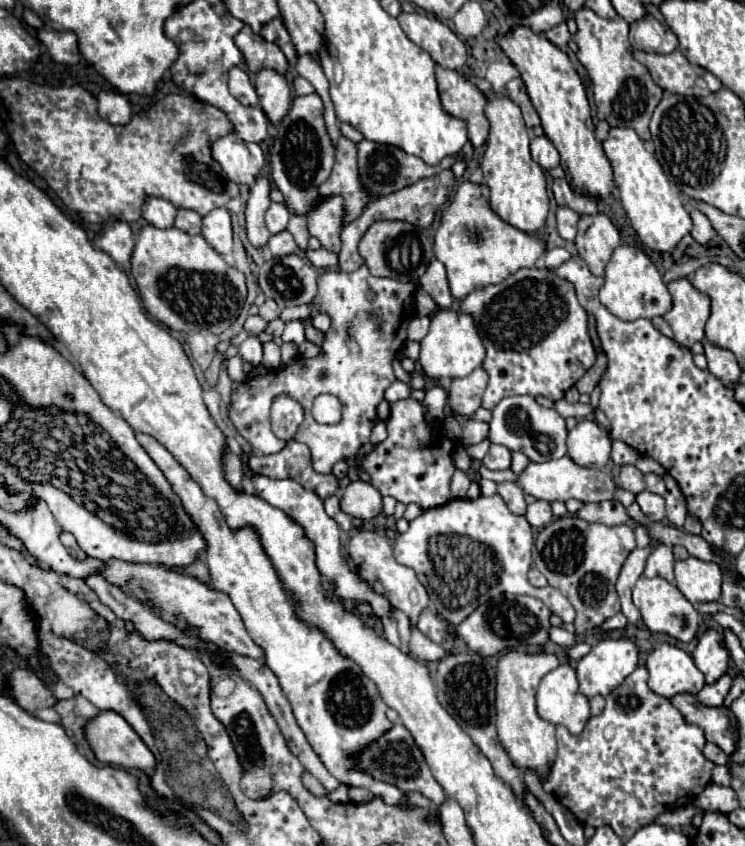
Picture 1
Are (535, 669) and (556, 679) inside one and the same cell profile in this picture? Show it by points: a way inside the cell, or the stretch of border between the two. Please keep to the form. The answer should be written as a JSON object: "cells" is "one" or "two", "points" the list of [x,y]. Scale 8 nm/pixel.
{"cells":"two","points":[[555,726],[538,715],[536,691],[540,686],[542,677],[558,667],[558,665],[561,665],[562,660]]}

